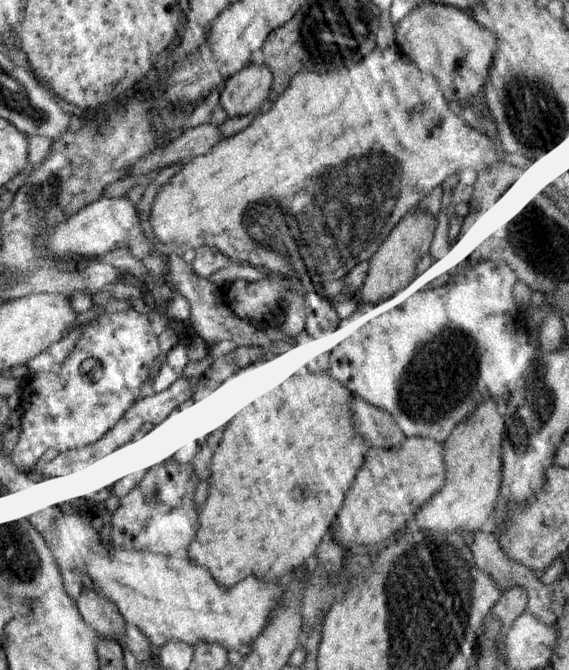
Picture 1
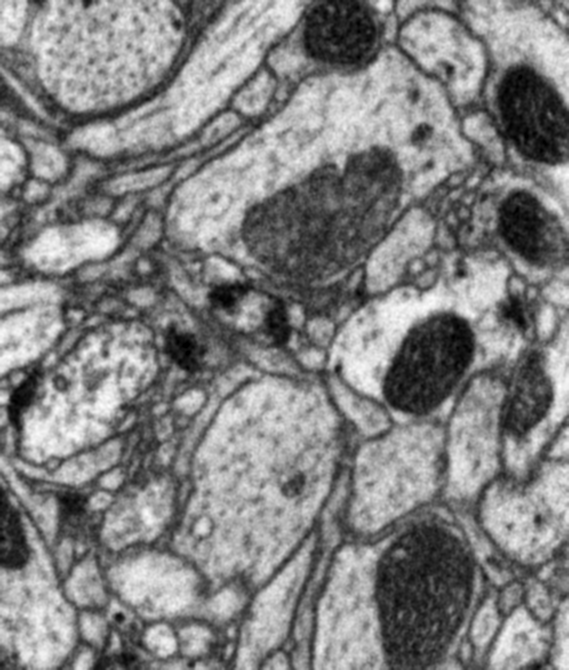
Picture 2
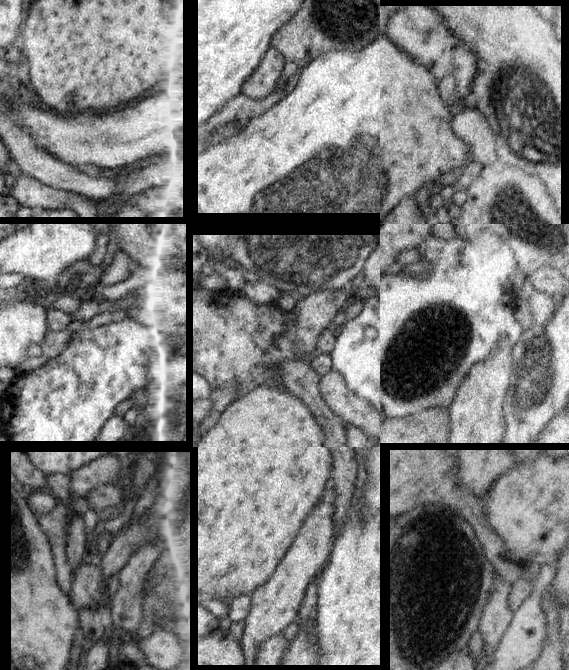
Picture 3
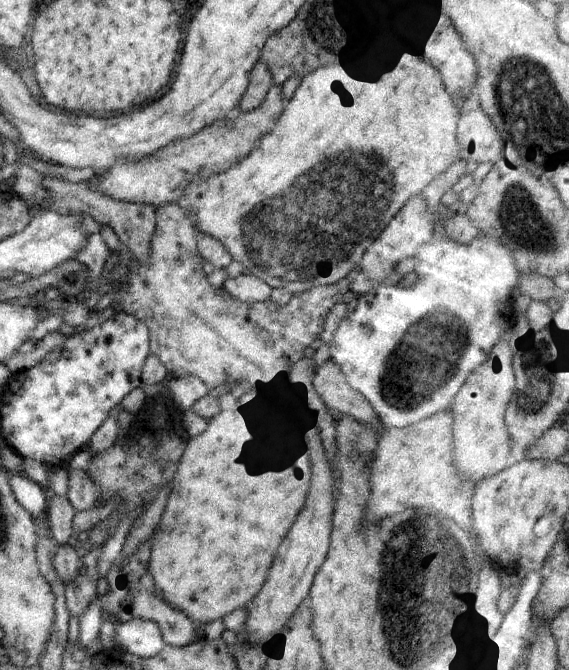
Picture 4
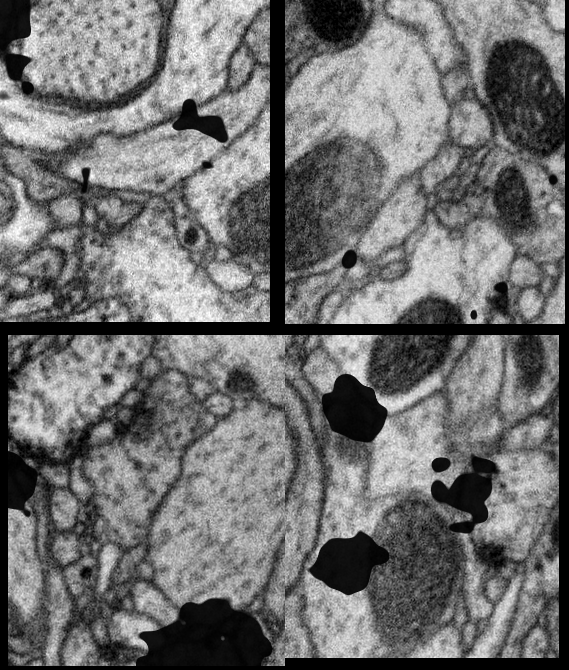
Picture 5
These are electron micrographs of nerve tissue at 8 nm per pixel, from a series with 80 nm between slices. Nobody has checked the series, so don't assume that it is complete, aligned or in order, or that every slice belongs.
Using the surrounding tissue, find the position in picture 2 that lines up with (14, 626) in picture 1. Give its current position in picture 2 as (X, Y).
(6, 612)

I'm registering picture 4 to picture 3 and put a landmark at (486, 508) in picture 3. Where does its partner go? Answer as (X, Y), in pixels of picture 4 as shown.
(476, 512)

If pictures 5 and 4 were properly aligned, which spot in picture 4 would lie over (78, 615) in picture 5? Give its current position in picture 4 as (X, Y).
(70, 620)

